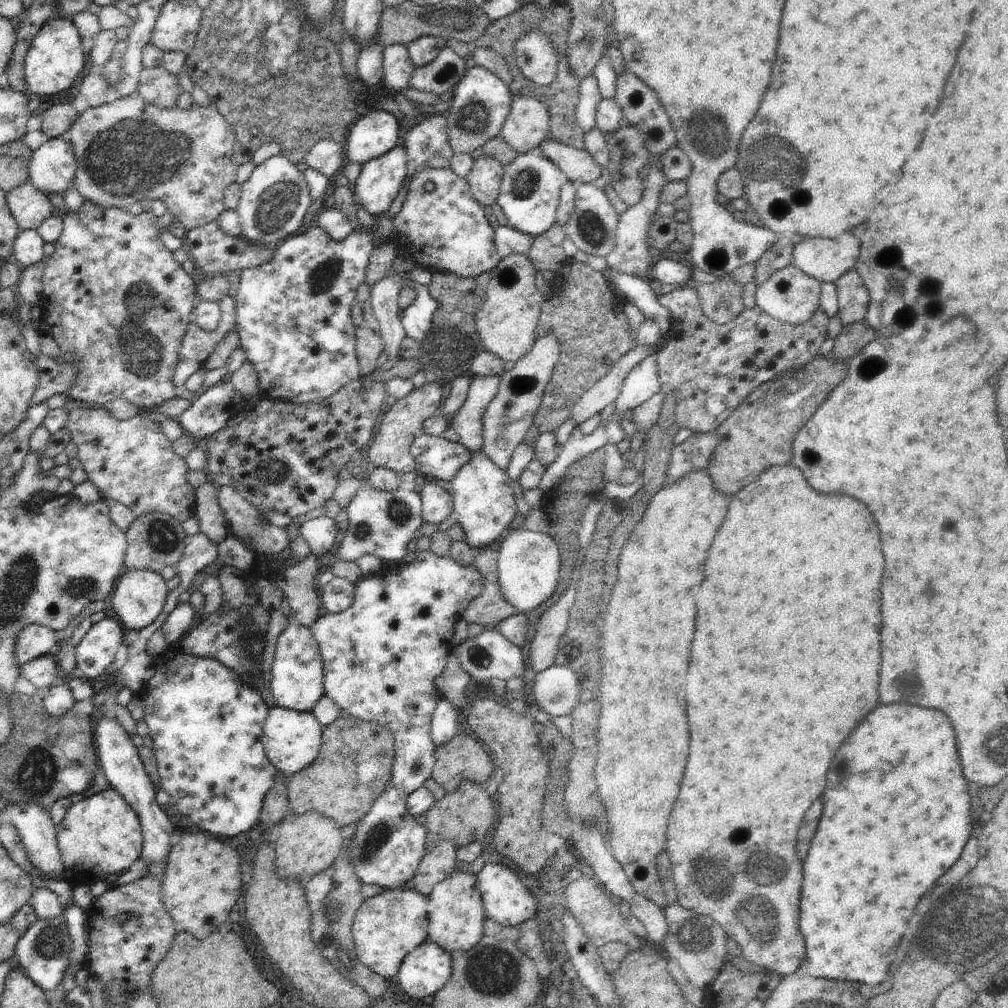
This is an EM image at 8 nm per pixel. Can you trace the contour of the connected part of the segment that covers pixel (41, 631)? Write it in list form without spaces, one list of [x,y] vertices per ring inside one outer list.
[[[30,624],[18,634],[16,658],[24,666],[44,654],[53,654],[59,639],[59,632],[53,628]]]

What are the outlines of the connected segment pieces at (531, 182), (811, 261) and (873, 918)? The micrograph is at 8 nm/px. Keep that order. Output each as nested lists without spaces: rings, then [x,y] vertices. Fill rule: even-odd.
[[[538,149],[519,153],[512,158],[510,164],[505,165],[500,193],[496,203],[508,219],[509,228],[538,237],[547,232],[554,222],[557,222],[557,209],[560,203],[562,184],[568,179],[564,172],[545,158]]]
[[[844,232],[839,240],[822,241],[806,237],[794,248],[791,264],[800,268],[808,276],[815,277],[820,283],[832,282],[835,284],[840,276],[844,276],[850,268],[855,267],[859,258],[860,246],[861,242],[852,232]]]
[[[910,704],[880,706],[870,716],[866,716],[866,720],[846,738],[838,756],[840,758],[834,758],[832,764],[830,764],[828,784],[826,784],[826,792],[824,792],[824,798],[826,798],[824,814],[822,814],[818,832],[812,840],[810,852],[804,860],[804,878],[802,878],[799,914],[800,932],[804,936],[806,950],[803,966],[812,978],[850,980],[850,982],[862,982],[862,984],[876,987],[886,980],[888,970],[890,970],[888,966],[896,960],[896,954],[894,954],[896,946],[900,944],[900,938],[906,932],[906,924],[908,924],[916,904],[934,886],[934,882],[946,870],[952,868],[952,864],[960,858],[962,848],[970,838],[973,820],[973,818],[970,818],[970,794],[968,794],[968,782],[962,776],[960,756],[956,752],[956,740],[954,740],[952,724],[938,710],[918,708],[918,706],[910,706]]]

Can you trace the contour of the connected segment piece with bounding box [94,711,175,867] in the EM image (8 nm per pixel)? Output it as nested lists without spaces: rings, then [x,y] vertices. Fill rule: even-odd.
[[[104,711],[94,731],[95,753],[104,777],[108,780],[111,789],[116,790],[140,820],[142,826],[143,846],[142,860],[146,866],[166,864],[168,852],[175,840],[174,825],[169,819],[171,810],[161,807],[155,800],[154,786],[145,772],[142,760],[138,755],[137,747],[132,744],[130,734],[114,719],[111,713]]]

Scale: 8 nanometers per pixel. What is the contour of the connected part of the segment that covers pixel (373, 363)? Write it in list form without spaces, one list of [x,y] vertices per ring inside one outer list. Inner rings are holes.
[[[363,323],[355,328],[355,336],[359,374],[363,377],[377,369],[378,358],[383,352],[383,346],[379,334],[363,326]]]

